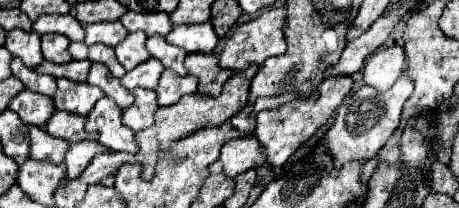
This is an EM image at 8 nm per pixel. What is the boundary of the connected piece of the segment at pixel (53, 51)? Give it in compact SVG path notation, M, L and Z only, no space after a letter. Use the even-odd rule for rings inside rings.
M46 33L42 35L42 55L46 61L52 63L68 63L72 57L68 55L68 45L70 39L58 33Z

